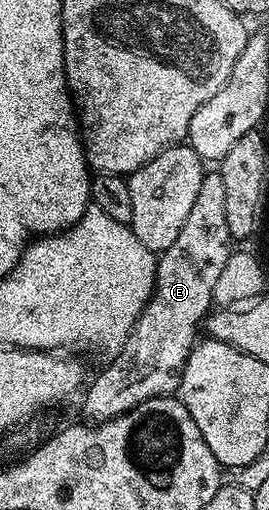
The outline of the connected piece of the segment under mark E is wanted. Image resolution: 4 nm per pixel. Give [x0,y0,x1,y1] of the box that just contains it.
[82,170,233,421]

